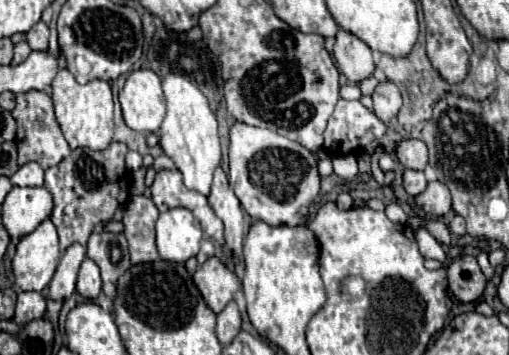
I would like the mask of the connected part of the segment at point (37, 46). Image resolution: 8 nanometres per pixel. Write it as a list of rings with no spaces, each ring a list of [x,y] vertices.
[[[40,20],[38,24],[34,24],[28,34],[26,34],[26,40],[30,44],[32,50],[46,50],[48,48],[48,36],[50,36],[50,30],[48,26]]]

